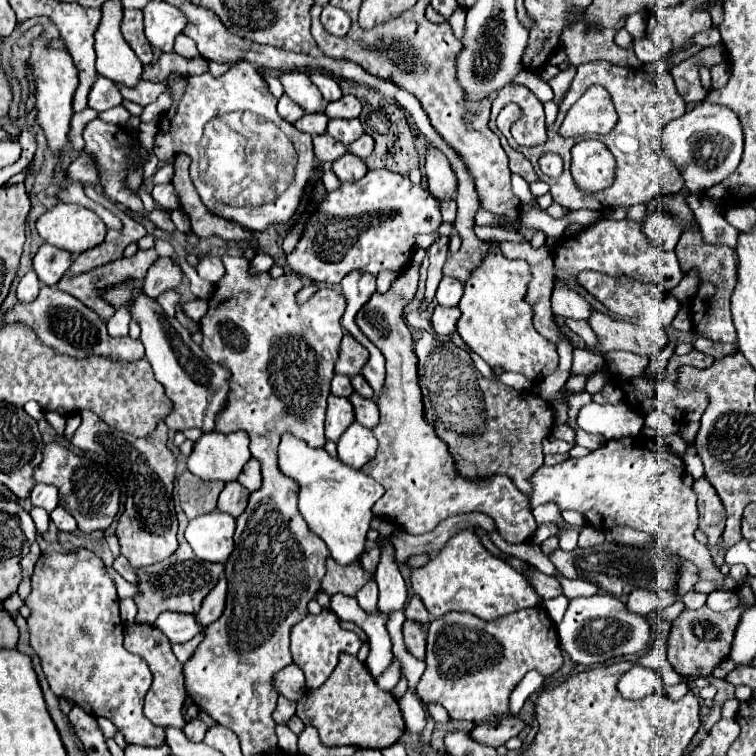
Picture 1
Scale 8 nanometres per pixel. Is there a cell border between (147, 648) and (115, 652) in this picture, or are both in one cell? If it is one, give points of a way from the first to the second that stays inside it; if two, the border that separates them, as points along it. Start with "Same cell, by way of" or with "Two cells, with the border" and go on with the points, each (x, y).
Two cells, with the border (125, 625), (123, 645), (132, 654), (144, 658), (149, 666), (151, 676), (150, 689), (145, 697), (143, 713), (152, 724), (160, 727)

